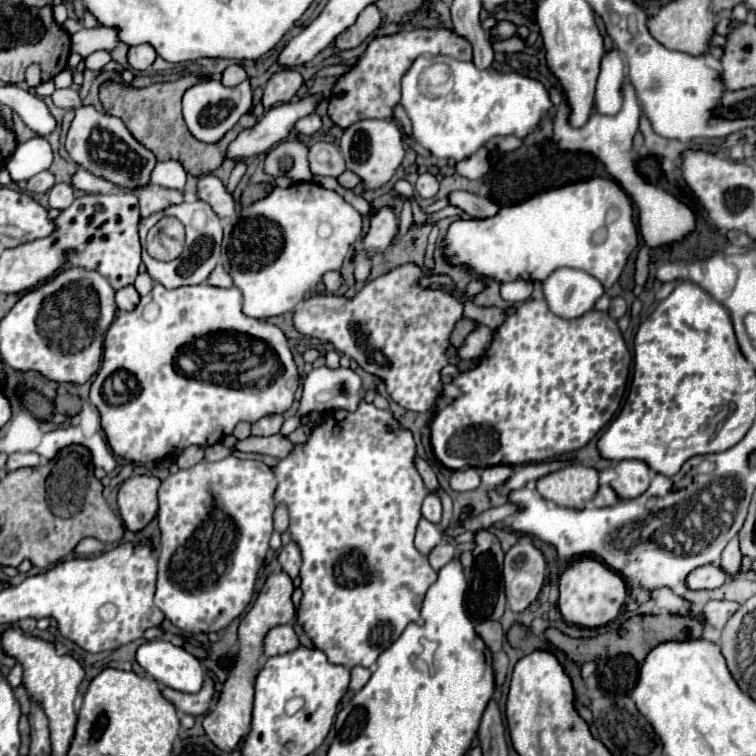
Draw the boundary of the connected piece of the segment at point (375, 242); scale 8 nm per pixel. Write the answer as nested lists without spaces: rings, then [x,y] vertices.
[[[380,209],[372,215],[370,221],[370,231],[368,235],[362,239],[362,247],[354,251],[354,255],[364,255],[368,251],[384,251],[386,247],[390,247],[390,241],[396,235],[396,217],[390,209]]]

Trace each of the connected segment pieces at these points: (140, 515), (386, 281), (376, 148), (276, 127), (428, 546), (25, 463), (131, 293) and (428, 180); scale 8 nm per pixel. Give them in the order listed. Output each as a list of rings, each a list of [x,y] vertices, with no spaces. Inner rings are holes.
[[[128,477],[118,489],[118,511],[130,531],[144,529],[158,511],[158,477]]]
[[[408,263],[366,283],[366,287],[360,293],[356,293],[352,301],[336,295],[314,295],[306,299],[300,309],[294,311],[294,327],[302,335],[310,335],[320,341],[332,343],[340,353],[354,359],[364,371],[380,377],[386,383],[390,397],[404,409],[424,413],[434,409],[436,405],[440,393],[440,369],[448,365],[448,337],[456,321],[462,317],[462,303],[442,289],[432,291],[418,287],[416,281],[420,277],[422,269]]]
[[[362,119],[362,121],[356,121],[352,127],[348,127],[342,135],[342,141],[340,141],[340,149],[344,153],[344,159],[346,159],[346,167],[350,171],[354,171],[360,179],[362,179],[362,185],[368,187],[368,189],[376,189],[376,187],[382,187],[384,183],[390,181],[390,177],[394,175],[394,171],[400,167],[402,163],[402,157],[404,157],[404,145],[402,145],[402,133],[400,133],[400,127],[396,121],[392,119]]]
[[[308,95],[296,103],[272,107],[254,127],[240,131],[240,135],[228,145],[226,159],[246,159],[270,151],[290,135],[298,119],[314,113],[322,99],[322,95]]]
[[[420,519],[418,531],[416,531],[416,549],[422,555],[428,555],[440,541],[442,541],[442,533],[440,533],[438,525],[434,525],[426,519]]]
[[[12,453],[6,461],[6,471],[14,471],[20,467],[36,467],[40,463],[40,455],[36,453]]]
[[[132,285],[122,287],[116,293],[116,305],[118,305],[120,311],[132,311],[138,305],[138,301],[140,301],[140,295],[138,295],[138,291]]]
[[[422,173],[414,183],[414,189],[422,199],[432,199],[438,193],[438,181],[432,173]]]

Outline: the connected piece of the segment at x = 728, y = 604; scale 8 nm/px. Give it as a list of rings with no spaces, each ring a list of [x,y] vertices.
[[[718,599],[708,601],[702,607],[704,627],[710,631],[720,631],[736,609],[738,609],[738,603],[734,603],[734,601],[718,601]]]

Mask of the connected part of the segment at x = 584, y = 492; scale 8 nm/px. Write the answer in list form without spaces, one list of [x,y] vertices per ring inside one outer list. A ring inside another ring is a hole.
[[[574,463],[542,477],[536,489],[544,499],[560,507],[584,509],[598,491],[598,475],[598,469]]]

